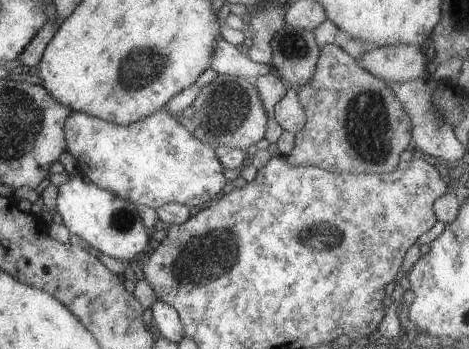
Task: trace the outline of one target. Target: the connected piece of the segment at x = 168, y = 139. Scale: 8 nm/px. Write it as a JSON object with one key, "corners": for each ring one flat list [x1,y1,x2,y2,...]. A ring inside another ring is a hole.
{"corners":[[167,110,156,112,127,125,117,125,98,117,72,111,65,120,67,150,76,158,76,171,88,177,96,186,135,204,157,209,168,203,200,206,224,188,227,178,223,166,212,146,197,139,186,127,178,124,177,118]]}

